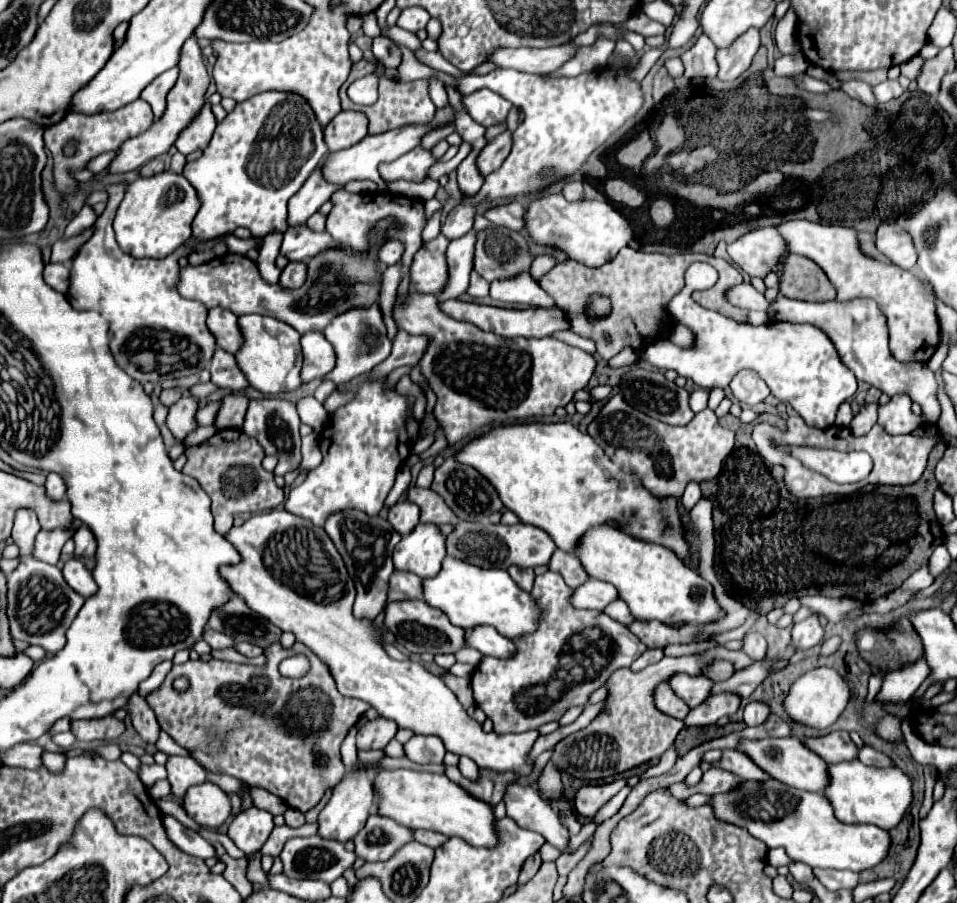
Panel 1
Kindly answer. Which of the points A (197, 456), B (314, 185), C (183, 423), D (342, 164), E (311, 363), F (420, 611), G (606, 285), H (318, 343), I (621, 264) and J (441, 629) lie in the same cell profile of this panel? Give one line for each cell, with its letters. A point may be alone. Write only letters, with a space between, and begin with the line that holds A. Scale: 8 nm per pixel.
A
B
C
D
E H
F J
G I

